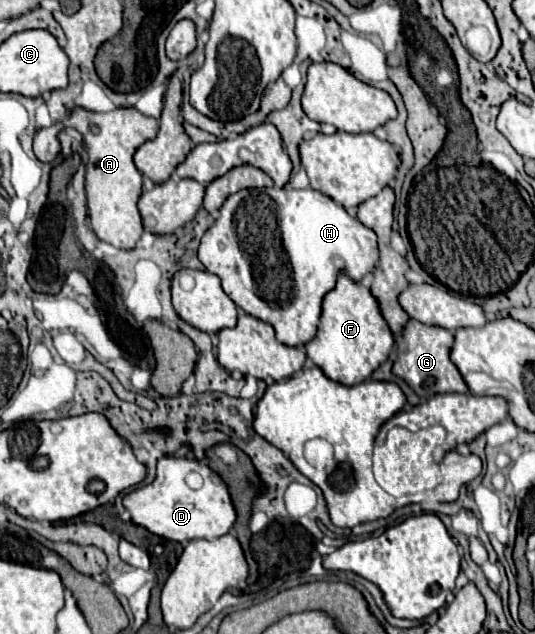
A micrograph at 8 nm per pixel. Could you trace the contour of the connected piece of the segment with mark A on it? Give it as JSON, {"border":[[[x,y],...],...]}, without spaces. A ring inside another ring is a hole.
{"border":[[[74,108],[66,126],[76,128],[86,142],[86,196],[92,232],[98,240],[122,250],[132,250],[142,236],[138,200],[142,194],[142,174],[134,166],[134,152],[158,134],[158,120],[142,116],[136,108],[116,108],[108,114],[96,114]]]}

